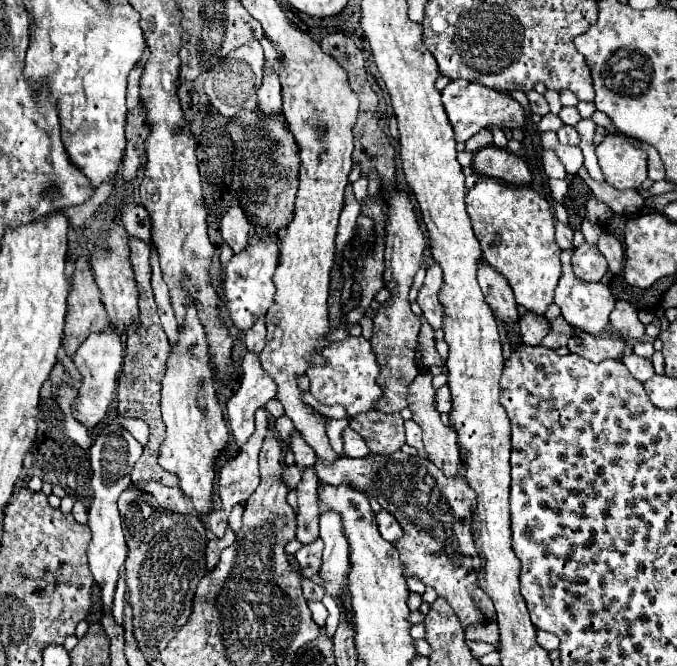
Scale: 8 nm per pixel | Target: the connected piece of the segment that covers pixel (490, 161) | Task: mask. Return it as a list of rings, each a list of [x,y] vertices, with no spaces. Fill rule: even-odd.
[[[486,146],[478,150],[474,154],[472,166],[478,174],[486,174],[486,176],[504,180],[508,184],[524,186],[530,182],[530,168],[526,160],[514,152],[508,152],[506,148]]]

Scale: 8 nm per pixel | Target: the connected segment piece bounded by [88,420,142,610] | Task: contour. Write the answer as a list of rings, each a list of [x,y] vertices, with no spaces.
[[[112,420],[110,424],[102,426],[96,434],[94,446],[90,448],[90,462],[92,462],[92,504],[90,504],[90,514],[88,514],[88,528],[92,530],[92,542],[88,546],[88,564],[94,580],[102,588],[102,602],[104,610],[112,608],[112,598],[118,582],[120,568],[128,556],[128,544],[122,532],[122,520],[118,514],[116,500],[120,494],[130,486],[130,472],[136,464],[136,460],[142,454],[142,446],[138,440],[124,430],[118,420]]]

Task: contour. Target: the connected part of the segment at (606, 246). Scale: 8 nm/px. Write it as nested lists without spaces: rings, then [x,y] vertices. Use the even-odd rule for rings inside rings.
[[[602,232],[600,240],[598,240],[598,250],[604,254],[604,258],[608,260],[608,268],[612,274],[622,274],[624,268],[624,250],[622,244],[616,236],[612,236],[610,232]]]

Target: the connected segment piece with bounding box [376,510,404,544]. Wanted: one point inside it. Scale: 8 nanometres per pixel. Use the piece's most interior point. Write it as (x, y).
(390, 529)

